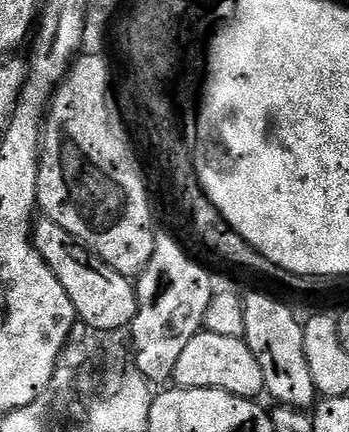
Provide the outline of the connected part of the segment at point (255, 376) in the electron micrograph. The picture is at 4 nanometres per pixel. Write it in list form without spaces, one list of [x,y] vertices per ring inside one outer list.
[[[206,331],[189,339],[181,359],[177,359],[173,381],[180,389],[220,389],[252,399],[264,392],[261,367],[257,359],[253,359],[253,351],[249,351],[247,342],[242,337],[229,339],[229,335],[213,335]]]

